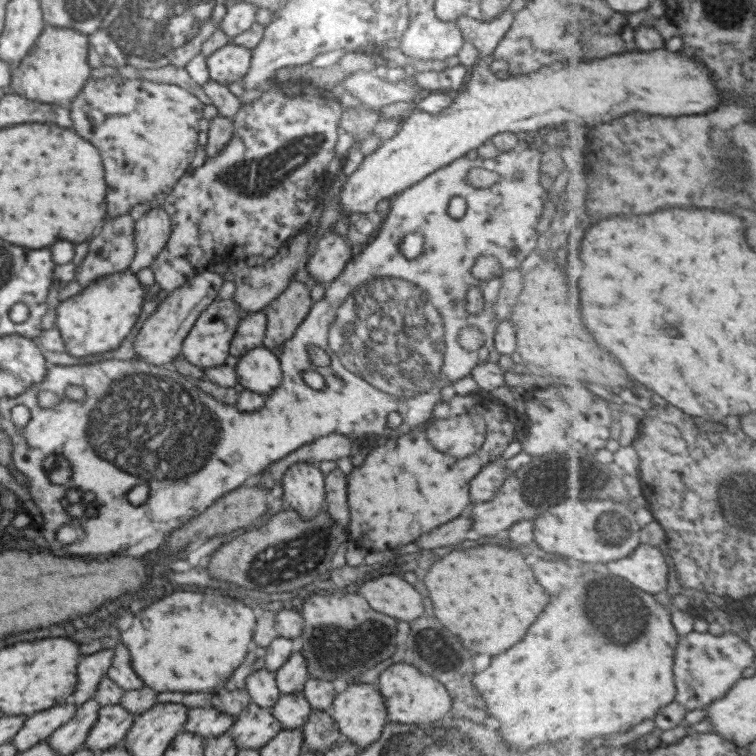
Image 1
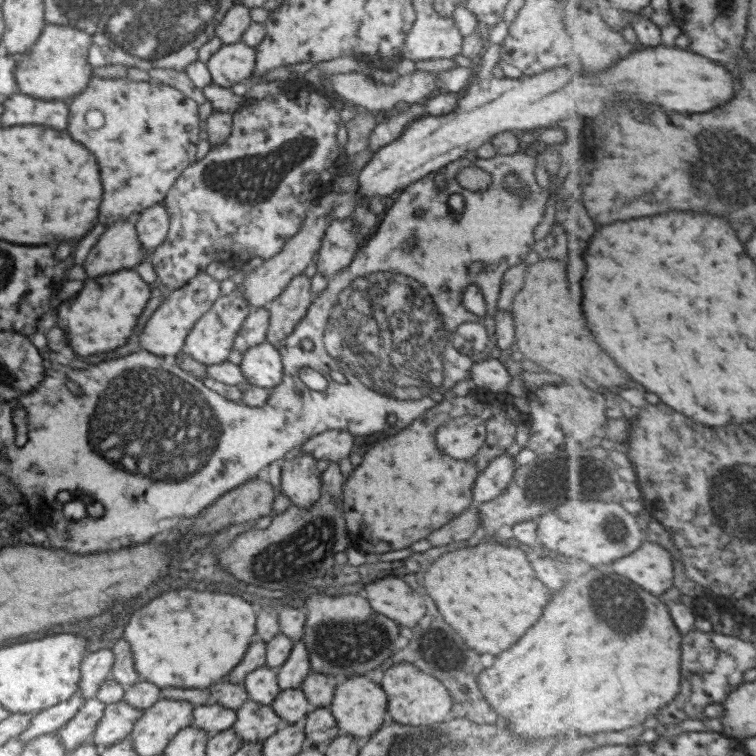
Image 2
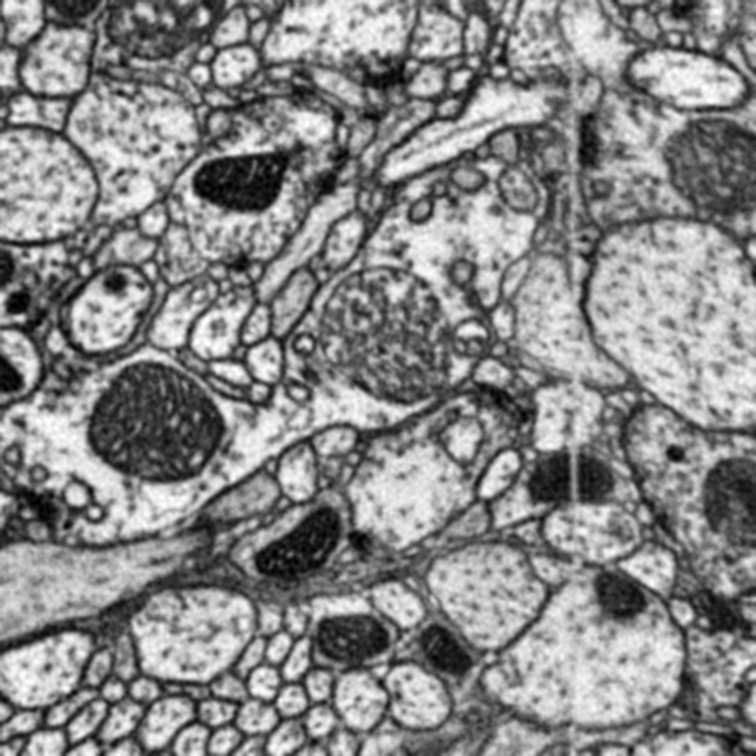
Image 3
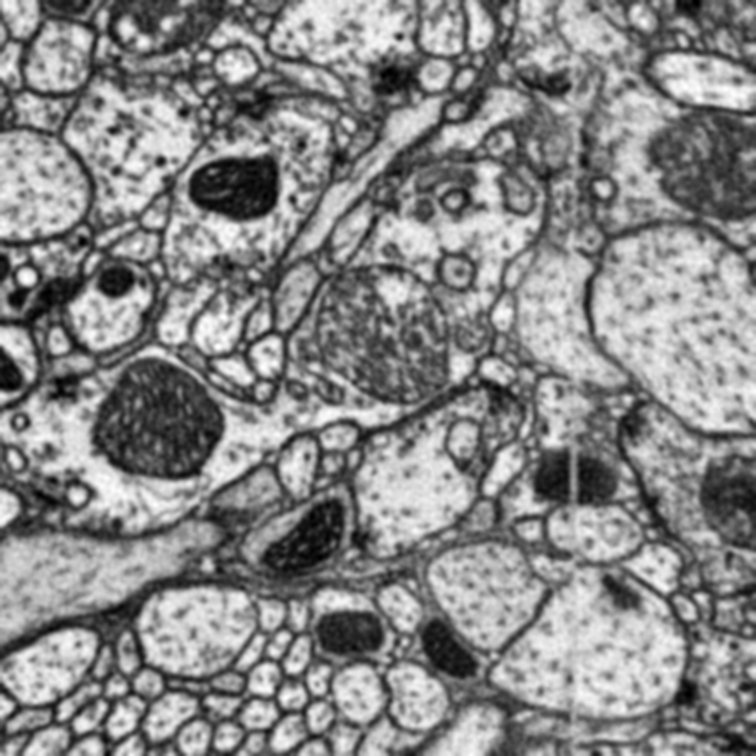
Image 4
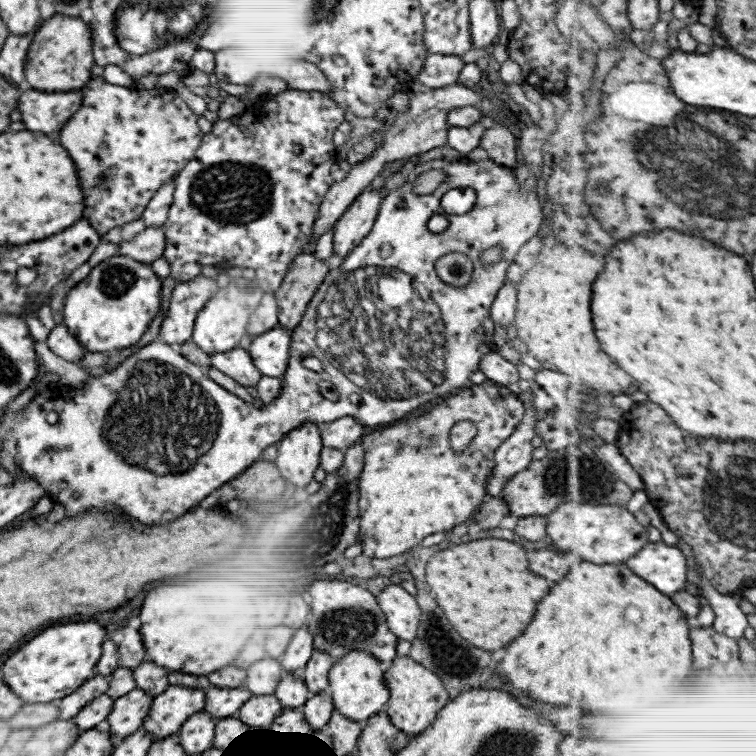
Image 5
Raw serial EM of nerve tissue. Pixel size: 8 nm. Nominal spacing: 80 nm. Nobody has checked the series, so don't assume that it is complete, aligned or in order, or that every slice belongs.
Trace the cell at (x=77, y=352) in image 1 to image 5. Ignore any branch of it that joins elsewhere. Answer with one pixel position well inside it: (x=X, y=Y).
(x=113, y=306)

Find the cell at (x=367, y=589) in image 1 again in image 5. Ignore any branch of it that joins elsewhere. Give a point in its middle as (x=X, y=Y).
(x=401, y=612)

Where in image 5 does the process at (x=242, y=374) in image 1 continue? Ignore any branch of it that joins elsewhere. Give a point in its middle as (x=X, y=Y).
(x=270, y=351)

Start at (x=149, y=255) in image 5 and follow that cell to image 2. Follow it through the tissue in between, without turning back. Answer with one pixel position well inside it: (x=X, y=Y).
(x=117, y=249)

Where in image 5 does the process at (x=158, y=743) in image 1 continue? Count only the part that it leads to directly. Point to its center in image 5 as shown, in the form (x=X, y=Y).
(x=167, y=713)

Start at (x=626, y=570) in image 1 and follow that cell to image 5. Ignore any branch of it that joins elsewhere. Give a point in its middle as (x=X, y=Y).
(x=666, y=567)

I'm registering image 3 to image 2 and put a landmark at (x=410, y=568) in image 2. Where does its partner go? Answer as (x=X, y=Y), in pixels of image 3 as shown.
(x=410, y=568)

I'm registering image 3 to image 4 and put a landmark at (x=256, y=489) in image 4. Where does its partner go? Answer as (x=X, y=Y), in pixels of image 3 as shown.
(x=256, y=489)

